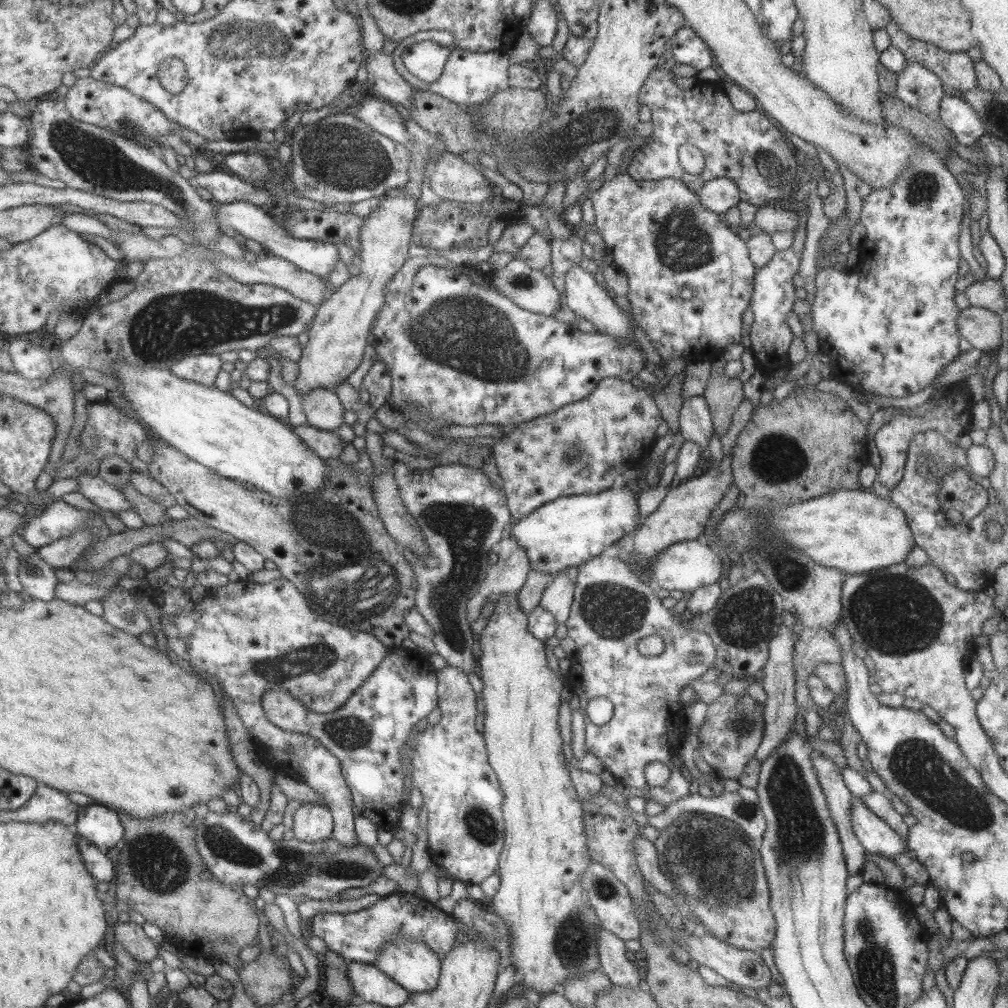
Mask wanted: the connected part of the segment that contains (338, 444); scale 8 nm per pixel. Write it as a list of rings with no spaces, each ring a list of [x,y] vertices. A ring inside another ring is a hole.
[[[307,424],[292,427],[295,434],[304,442],[314,453],[322,459],[338,458],[343,447],[346,445],[336,431],[326,431],[313,428]]]

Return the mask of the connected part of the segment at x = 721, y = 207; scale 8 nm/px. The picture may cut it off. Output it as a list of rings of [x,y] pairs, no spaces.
[[[713,178],[705,182],[696,194],[707,210],[720,217],[740,200],[739,189],[727,178]]]

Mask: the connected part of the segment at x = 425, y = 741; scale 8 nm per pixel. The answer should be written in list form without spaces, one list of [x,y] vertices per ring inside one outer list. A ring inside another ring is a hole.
[[[447,665],[436,670],[435,680],[439,721],[433,727],[426,727],[417,737],[406,738],[404,747],[400,748],[402,769],[407,772],[409,764],[411,784],[422,794],[427,810],[426,841],[431,861],[438,868],[445,869],[453,879],[466,884],[479,884],[490,874],[496,873],[498,856],[504,843],[503,791],[489,766],[484,738],[474,726],[478,712],[475,710],[475,693],[467,681],[467,675]]]

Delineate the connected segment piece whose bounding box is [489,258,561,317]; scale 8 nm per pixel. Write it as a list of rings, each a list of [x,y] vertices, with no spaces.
[[[512,258],[501,269],[495,269],[489,284],[518,307],[535,314],[553,317],[561,306],[560,292],[550,277],[529,268],[519,258]]]

